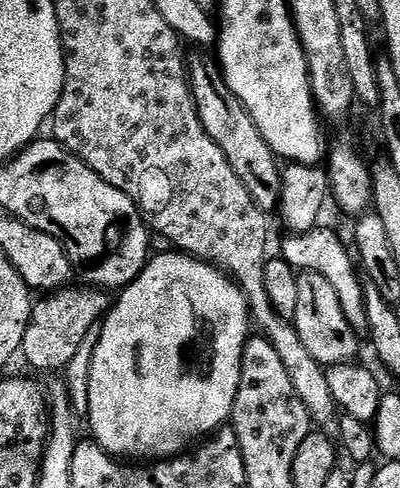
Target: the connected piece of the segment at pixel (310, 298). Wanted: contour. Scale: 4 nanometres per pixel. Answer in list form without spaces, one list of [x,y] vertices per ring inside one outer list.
[[[300,271],[297,275],[297,310],[293,323],[301,342],[309,350],[309,355],[317,358],[324,369],[338,364],[349,364],[360,359],[360,333],[349,326],[345,318],[345,310],[341,310],[341,298],[337,298],[337,290],[333,290],[333,282],[329,278],[321,278],[316,272]]]

